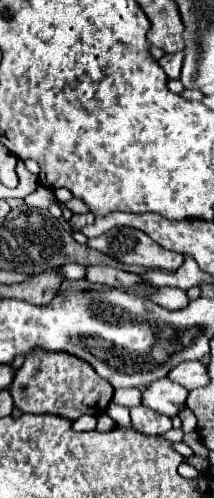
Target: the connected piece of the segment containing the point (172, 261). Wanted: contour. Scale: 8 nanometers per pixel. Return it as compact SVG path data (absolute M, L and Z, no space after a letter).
M115 227L95 239L89 239L87 245L127 265L141 265L149 269L177 269L183 263L181 253L163 249L149 235L131 227Z

